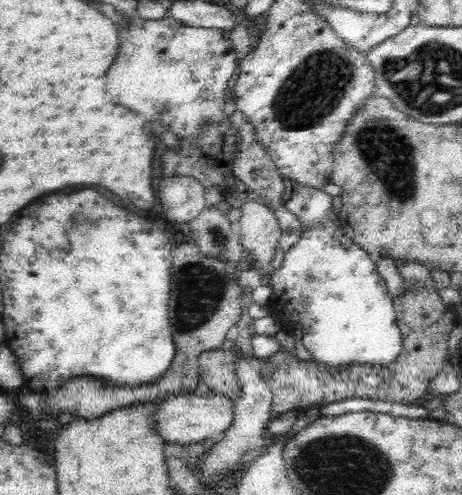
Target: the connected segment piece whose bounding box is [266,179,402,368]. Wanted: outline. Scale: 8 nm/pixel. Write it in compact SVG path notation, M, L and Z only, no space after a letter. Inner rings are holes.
M284 179L282 194L283 206L299 218L304 232L296 245L288 249L280 270L270 276L272 296L266 308L279 322L302 322L302 342L312 354L314 363L327 368L341 368L346 364L371 364L388 366L402 350L402 335L397 324L397 316L392 297L389 296L384 279L379 275L375 261L359 246L353 245L345 237L342 220L331 212L333 198L326 191L316 188L303 188L297 182Z

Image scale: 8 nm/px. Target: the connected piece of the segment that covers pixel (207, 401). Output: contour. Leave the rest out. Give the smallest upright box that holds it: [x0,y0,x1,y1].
[155,393,234,444]

